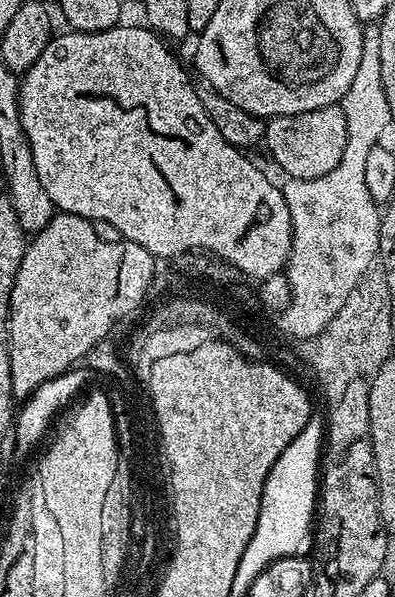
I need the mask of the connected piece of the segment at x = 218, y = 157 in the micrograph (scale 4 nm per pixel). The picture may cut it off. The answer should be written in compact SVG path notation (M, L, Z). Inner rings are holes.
M120 24L109 28L105 32L89 32L88 34L80 30L66 33L67 34L56 33L54 37L52 37L51 41L47 43L45 52L41 52L41 56L37 56L37 61L33 63L33 68L29 68L21 75L21 81L19 83L19 119L21 120L21 128L25 132L29 148L33 152L33 165L37 168L37 180L41 180L42 186L45 187L45 192L49 192L49 200L55 205L56 211L65 214L76 214L82 218L87 218L91 222L105 220L105 224L113 224L113 228L117 228L117 232L121 232L121 236L124 240L132 242L133 244L141 244L141 248L145 248L159 260L163 260L163 258L170 258L171 260L180 254L206 252L216 259L237 267L243 276L255 278L254 280L262 280L280 273L287 265L288 256L291 255L291 217L289 216L289 208L287 207L287 201L285 200L283 191L278 185L274 186L274 184L246 158L248 155L244 153L244 151L238 150L233 144L229 144L229 140L225 140L225 136L221 136L221 132L217 132L217 124L213 124L213 120L209 120L209 116L201 104L196 83L191 83L191 78L183 71L182 64L167 51L168 43L164 41L160 35L156 34L154 30L143 24L140 24L140 26L126 26L126 24Z

